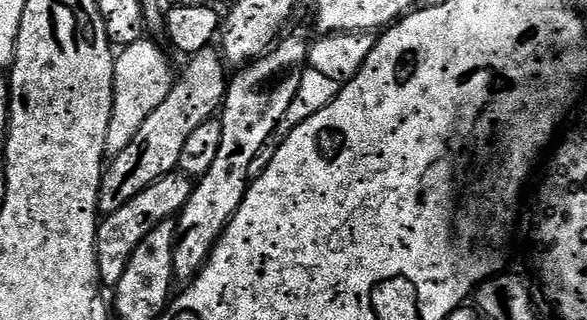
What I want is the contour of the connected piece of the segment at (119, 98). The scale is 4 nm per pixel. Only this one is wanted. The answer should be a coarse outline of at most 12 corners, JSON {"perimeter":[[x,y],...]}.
{"perimeter":[[154,42],[114,60],[106,153],[132,144],[176,81]]}

